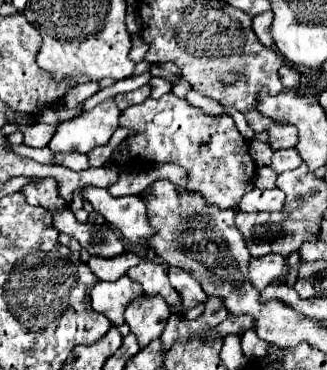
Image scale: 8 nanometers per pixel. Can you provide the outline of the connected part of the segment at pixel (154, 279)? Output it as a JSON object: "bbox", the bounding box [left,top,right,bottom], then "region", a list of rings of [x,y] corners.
{"bbox":[128,259,184,317],"region":[[[142,259],[140,265],[136,265],[128,271],[128,277],[132,277],[132,281],[142,285],[146,297],[160,295],[170,305],[174,315],[184,317],[184,313],[180,309],[180,297],[178,297],[176,289],[172,289],[172,285],[168,283],[168,275],[162,265],[154,263],[150,259]]]}

